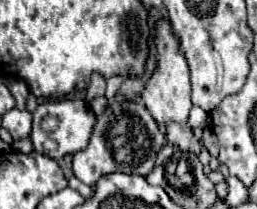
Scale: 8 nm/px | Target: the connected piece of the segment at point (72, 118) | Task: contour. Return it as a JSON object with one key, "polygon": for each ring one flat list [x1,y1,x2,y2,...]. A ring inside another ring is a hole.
{"polygon":[[48,100,48,102,42,102,38,104,38,108,34,110,34,122,32,122,32,144,34,144,34,150,42,156,48,156,48,158,54,158,54,160,60,160,68,154,76,154,78,150,84,150,90,142,90,130,94,128,94,122,96,122,96,116,94,112,90,110,90,106,84,102,84,100],[46,114,54,114,58,116,60,120,60,126,56,132,52,134,44,134,40,130,40,118,46,116]]}

